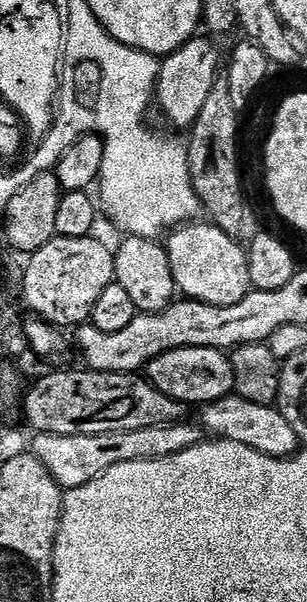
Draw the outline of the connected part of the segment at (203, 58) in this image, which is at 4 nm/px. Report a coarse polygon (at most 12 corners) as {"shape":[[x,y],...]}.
{"shape":[[195,35],[160,62],[156,104],[177,129],[199,119],[219,80],[217,49]]}

